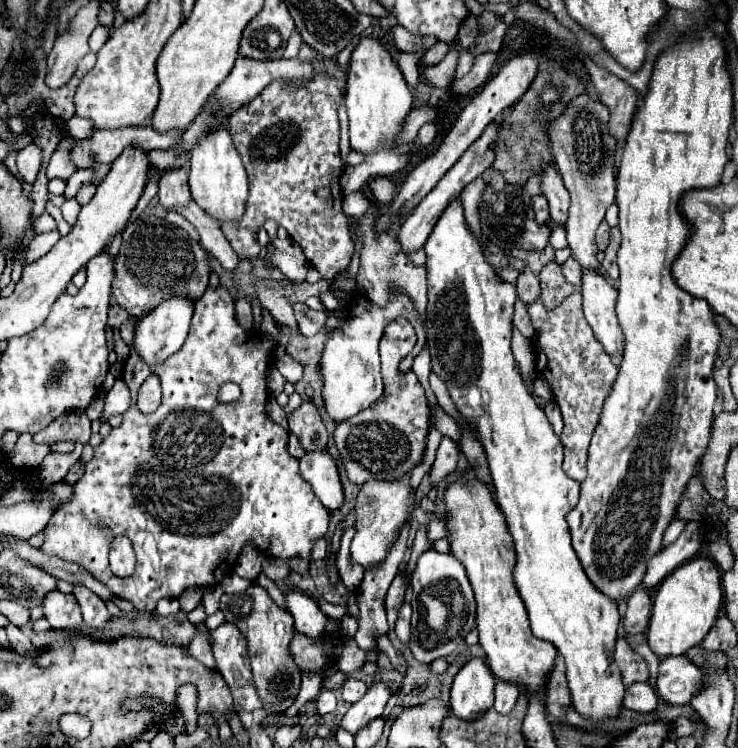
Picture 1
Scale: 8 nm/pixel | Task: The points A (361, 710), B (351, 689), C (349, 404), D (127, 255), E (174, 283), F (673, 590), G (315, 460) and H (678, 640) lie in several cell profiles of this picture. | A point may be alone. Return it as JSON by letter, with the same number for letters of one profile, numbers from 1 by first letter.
{"A":1,"B":2,"C":3,"D":4,"E":4,"F":5,"G":6,"H":5}

